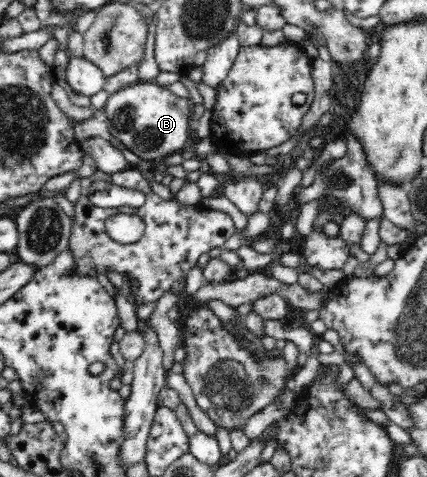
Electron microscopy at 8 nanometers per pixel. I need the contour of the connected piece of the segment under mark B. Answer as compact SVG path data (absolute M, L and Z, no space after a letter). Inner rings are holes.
M155 82L133 83L110 94L105 107L107 128L141 159L154 161L179 151L189 138L191 101Z

